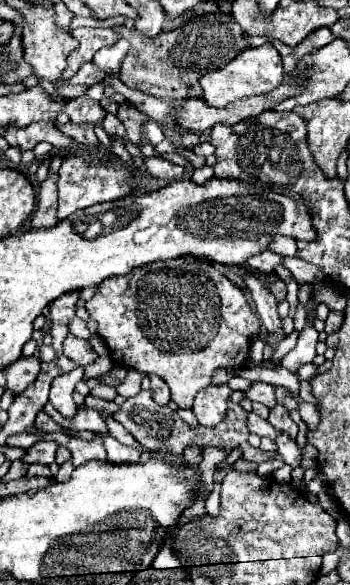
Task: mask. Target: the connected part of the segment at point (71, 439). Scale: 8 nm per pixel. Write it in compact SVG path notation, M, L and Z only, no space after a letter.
M46 433L42 440L56 441L58 445L68 447L70 453L72 453L72 463L76 467L84 465L92 459L100 459L100 461L106 459L102 435L96 435L94 439L86 441L86 439L80 439L80 437L74 437L74 435L66 435L66 433Z

